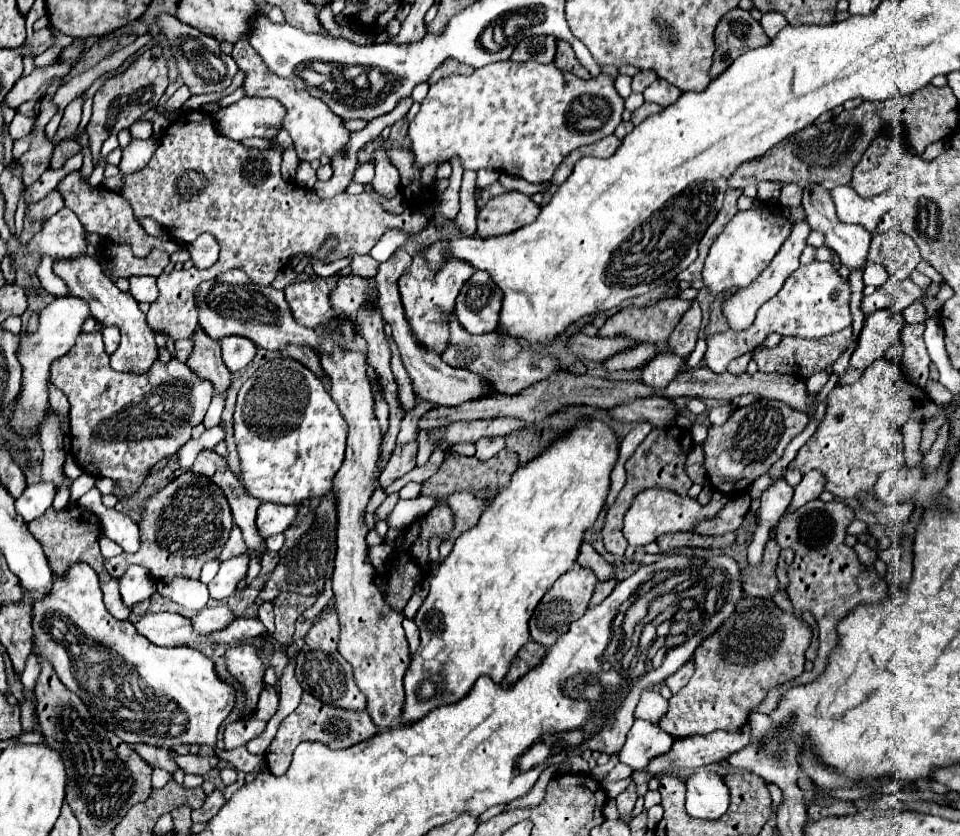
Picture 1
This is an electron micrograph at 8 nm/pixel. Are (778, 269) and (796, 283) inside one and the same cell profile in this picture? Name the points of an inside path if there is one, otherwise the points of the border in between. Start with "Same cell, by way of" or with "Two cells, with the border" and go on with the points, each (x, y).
Two cells, with the border (730, 329), (741, 331), (751, 326), (755, 321), (759, 308), (765, 302), (775, 297), (775, 294), (783, 287), (785, 280), (800, 265)

